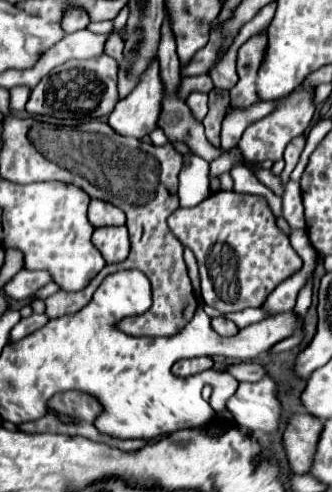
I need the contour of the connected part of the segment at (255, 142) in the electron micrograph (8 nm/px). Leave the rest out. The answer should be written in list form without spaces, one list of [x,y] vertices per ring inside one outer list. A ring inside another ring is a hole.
[[[303,85],[295,87],[295,91],[291,91],[289,95],[277,99],[277,107],[275,107],[269,115],[265,115],[263,119],[251,123],[251,125],[245,129],[245,133],[243,133],[241,141],[239,141],[241,153],[245,155],[247,161],[253,161],[253,163],[263,163],[265,159],[269,159],[269,161],[279,161],[279,159],[283,159],[283,149],[285,149],[285,145],[287,145],[293,137],[305,133],[305,129],[309,127],[309,121],[311,121],[313,113],[315,113],[313,87],[303,87]]]

